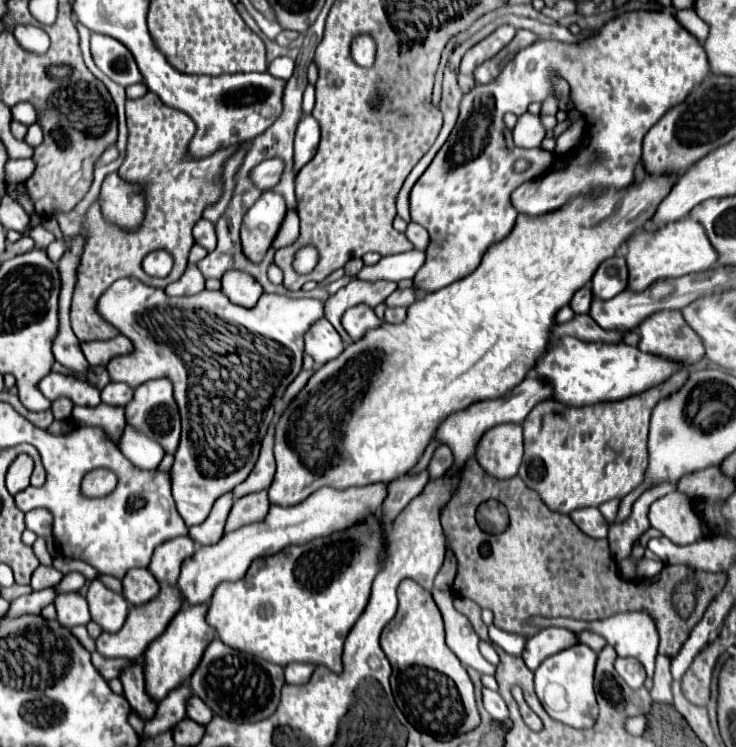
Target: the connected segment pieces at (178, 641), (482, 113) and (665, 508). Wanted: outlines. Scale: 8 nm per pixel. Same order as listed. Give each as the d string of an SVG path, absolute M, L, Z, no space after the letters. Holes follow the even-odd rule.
M187 605L187 607L179 609L179 613L175 613L175 617L169 621L167 629L143 653L143 659L145 659L143 673L145 673L145 681L147 681L147 695L155 703L159 703L175 687L179 687L185 679L191 677L191 673L197 669L197 665L201 661L205 647L215 637L215 629L207 625L205 613L207 613L207 605Z
M631 11L631 13L623 13L623 15L619 15L619 17L611 19L611 21L607 21L593 37L587 37L587 39L583 39L583 41L577 41L577 43L561 43L561 41L553 41L553 39L539 39L539 41L535 41L535 45L529 45L527 49L521 49L521 51L501 69L501 73L499 73L499 77L497 77L495 81L491 81L491 83L487 83L487 85L477 85L477 87L473 87L469 93L463 95L463 101L459 103L459 117L457 117L455 129L451 131L449 139L447 139L445 145L439 149L439 153L435 155L435 159L431 161L431 165L429 165L427 171L419 177L419 181L415 183L415 187L413 187L413 191L411 191L411 221L423 225L423 227L429 231L429 247L427 247L427 251L425 251L427 261L423 263L423 269L419 269L419 275L413 277L413 283L415 283L419 289L423 289L423 291L437 291L439 287L447 287L447 285L451 285L453 281L459 281L459 279L467 277L469 273L473 273L473 271L479 267L481 257L485 255L485 251L489 249L489 245L493 245L493 243L497 243L497 241L503 241L503 239L511 233L511 229L513 229L513 225L515 225L515 217L517 217L515 209L517 209L519 213L527 213L527 215L543 215L543 213L549 213L549 211L559 209L559 207L565 205L569 199L573 199L573 197L577 197L577 195L581 195L581 193L599 191L599 189L605 189L605 187L611 187L611 185L613 185L613 187L625 187L625 185L629 185L629 183L633 181L633 169L635 169L637 161L641 159L641 143L643 143L645 133L647 133L647 131L649 131L649 129L651 129L651 127L653 127L653 125L655 125L655 123L657 123L675 103L681 103L681 101L691 93L691 89L693 89L695 85L699 85L699 83L705 79L707 69L709 69L709 63L707 63L707 55L705 55L703 45L701 45L687 29L683 29L683 27L679 25L679 21L677 21L669 11ZM549 69L561 71L561 75L565 75L565 79L567 79L569 85L571 85L571 95L569 95L569 97L571 97L571 101L573 101L573 107L575 107L577 111L585 113L589 121L587 121L587 135L585 135L585 145L583 145L583 157L573 159L573 163L571 163L565 171L551 173L551 175L543 175L543 173L549 169L549 161L555 161L555 157L551 159L549 153L547 153L545 149L519 149L519 147L515 147L513 141L511 141L511 137L505 137L503 115L505 115L505 113L523 115L531 103L545 99L545 97L547 97L547 91L549 91L549 81L547 81L547 79L549 79L549 77L547 77L547 75L549 75ZM593 153L601 153L601 159L595 159ZM519 157L531 161L531 167L529 167L527 171L523 171L523 173L515 173L515 171L513 171L513 163L515 163L515 159L519 159Z
M671 493L671 503L653 503L649 511L651 527L659 529L677 545L689 545L703 539L699 515L685 493Z

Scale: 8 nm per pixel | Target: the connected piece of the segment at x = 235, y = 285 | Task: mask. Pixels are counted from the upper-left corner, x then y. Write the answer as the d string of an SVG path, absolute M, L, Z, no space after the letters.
M227 271L221 277L221 291L241 307L253 307L263 293L263 287L243 271Z

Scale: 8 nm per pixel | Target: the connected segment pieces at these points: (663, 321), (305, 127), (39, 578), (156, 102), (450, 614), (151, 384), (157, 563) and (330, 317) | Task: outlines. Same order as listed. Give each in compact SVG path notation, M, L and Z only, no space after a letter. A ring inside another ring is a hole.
M679 309L653 313L639 325L639 349L645 353L665 355L681 363L697 363L703 355L703 341L683 321Z
M307 115L299 121L299 127L295 132L293 163L295 173L299 173L299 169L313 159L317 143L319 143L319 125L311 115Z
M39 565L37 571L31 577L31 587L37 589L45 589L45 587L53 587L63 579L63 575L55 569L55 567L47 567L47 565Z
M147 93L147 95L139 97L139 99L129 99L125 109L127 109L129 143L127 143L127 157L125 157L125 163L119 169L119 175L123 179L127 179L127 181L135 181L135 183L143 183L145 185L145 189L147 189L147 213L145 213L145 219L143 219L143 225L141 225L139 231L125 233L117 225L111 225L111 223L103 221L97 203L89 209L87 221L83 225L83 229L87 233L87 245L85 245L85 251L83 251L83 257L81 257L81 263L79 263L79 279L77 279L75 293L73 293L73 303L71 303L71 327L73 327L73 331L75 331L79 341L105 341L105 339L113 339L113 337L119 335L119 331L113 325L109 325L107 321L103 321L95 311L99 295L113 281L123 279L123 277L137 277L139 281L143 281L143 283L147 283L151 287L165 289L169 283L175 281L175 277L179 277L185 271L187 255L189 255L189 249L193 247L191 229L201 219L203 209L209 203L219 199L219 195L221 195L221 167L227 161L227 157L237 149L237 147L223 149L223 151L213 153L207 159L201 159L201 161L187 159L187 145L189 145L189 139L195 135L195 123L193 123L193 119L189 115L165 105L153 93ZM157 249L165 249L173 257L173 271L165 279L151 277L141 269L143 257L147 253L151 253L151 251L157 251Z
M433 587L433 599L445 621L445 641L447 641L449 649L459 657L459 661L463 665L469 665L469 667L477 669L479 673L493 675L495 665L485 661L483 655L479 653L479 637L473 631L469 619L453 607L449 589L441 591L441 589Z
M155 379L155 381L147 381L147 383L139 385L135 389L133 399L125 405L125 419L127 419L127 425L131 425L137 431L145 433L147 437L155 439L165 449L165 453L175 453L177 451L181 423L179 423L177 403L173 399L171 381L167 381L167 379Z
M189 535L169 539L155 549L147 569L153 573L153 577L159 583L175 585L183 559L189 557L193 551L195 551L195 543L191 541Z
M353 279L347 287L339 289L335 295L331 295L325 301L325 309L327 309L327 321L341 333L343 343L351 343L351 337L347 337L347 333L343 333L343 325L341 325L341 315L359 303L365 303L372 308L383 303L393 291L397 289L397 283L393 281L363 281L363 279Z

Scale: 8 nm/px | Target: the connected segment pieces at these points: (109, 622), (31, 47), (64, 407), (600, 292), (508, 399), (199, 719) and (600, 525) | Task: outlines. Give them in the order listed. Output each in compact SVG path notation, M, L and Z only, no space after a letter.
M91 581L87 591L91 619L107 633L115 633L127 619L129 607L121 593L113 593L101 581Z
M17 25L15 27L15 39L25 51L43 55L49 49L49 37L43 29L33 27L33 25Z
M57 399L57 401L53 401L51 403L51 409L53 409L53 415L55 415L55 419L69 419L69 415L71 415L71 401L69 399Z
M609 257L593 275L593 295L599 299L611 299L627 289L627 265L623 257Z
M535 373L527 375L513 391L509 391L507 395L503 395L501 399L491 399L491 401L479 401L473 403L469 409L455 413L451 417L447 417L441 427L437 429L437 439L441 439L445 445L449 445L453 449L455 455L455 462L448 470L447 475L455 475L465 465L465 461L469 457L473 457L475 447L479 443L479 439L483 437L483 433L495 425L501 423L523 423L523 419L529 415L529 411L547 399L547 393L551 393L551 389L547 389L547 385L543 385L543 381L535 381Z
M193 695L187 699L187 717L199 725L207 725L213 717L213 711L203 701L199 701L199 697Z
M583 507L583 509L577 509L575 513L569 515L573 519L573 523L589 537L595 537L595 539L603 539L607 537L607 521L605 517L601 515L601 511L597 507Z

